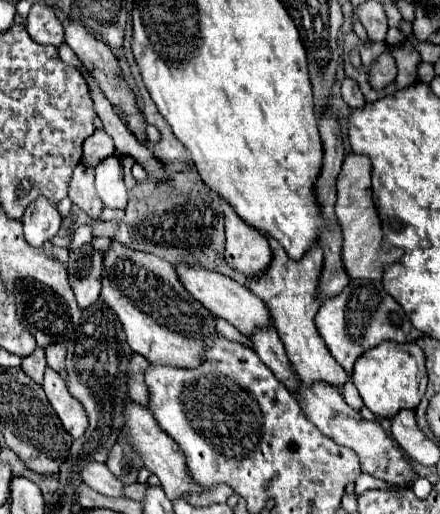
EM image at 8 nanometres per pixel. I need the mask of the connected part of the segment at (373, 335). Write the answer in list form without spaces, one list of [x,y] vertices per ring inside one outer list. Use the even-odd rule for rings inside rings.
[[[352,279],[350,285],[332,299],[326,299],[316,315],[316,329],[320,333],[320,337],[324,339],[328,351],[332,353],[332,357],[346,369],[348,373],[348,381],[344,383],[344,399],[354,407],[360,409],[362,407],[362,399],[352,383],[352,367],[354,361],[366,351],[372,349],[374,345],[382,343],[382,341],[396,341],[396,343],[412,343],[422,339],[424,335],[412,327],[410,319],[406,317],[404,309],[398,305],[398,301],[394,301],[394,297],[390,297],[386,293],[386,289],[382,287],[380,281],[366,281],[366,279]]]

